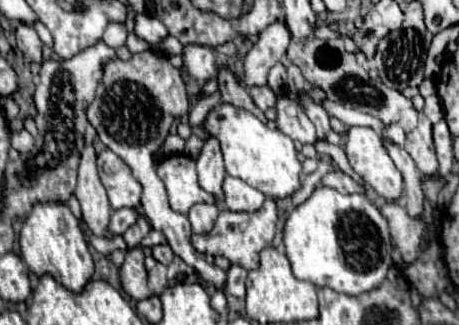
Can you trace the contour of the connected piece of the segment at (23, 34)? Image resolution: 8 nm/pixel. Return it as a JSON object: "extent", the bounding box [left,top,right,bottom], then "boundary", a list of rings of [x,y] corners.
{"extent":[18,23,43,63],"boundary":[[[20,23],[18,25],[18,43],[20,43],[20,49],[24,51],[24,59],[26,61],[36,61],[40,63],[42,58],[43,43],[36,33],[36,39],[34,39],[34,33],[30,33],[30,27],[34,25],[26,25],[26,23]]]}

